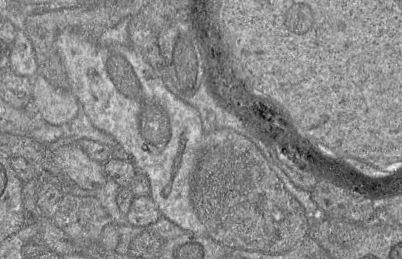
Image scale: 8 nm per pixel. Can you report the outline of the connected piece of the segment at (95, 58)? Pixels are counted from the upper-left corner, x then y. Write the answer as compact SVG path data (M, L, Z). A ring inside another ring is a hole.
M72 28L62 30L56 36L55 45L67 75L69 90L77 98L92 124L122 145L131 155L137 171L147 175L150 197L161 215L185 232L207 236L207 230L198 218L192 202L192 174L197 150L204 136L198 110L174 95L150 63L132 45L98 45Z

